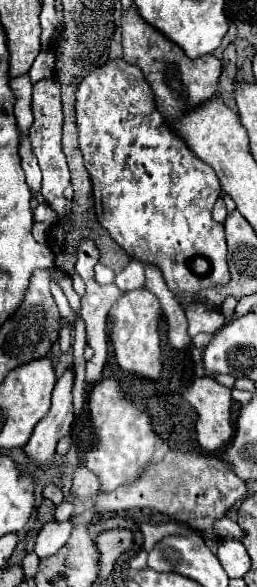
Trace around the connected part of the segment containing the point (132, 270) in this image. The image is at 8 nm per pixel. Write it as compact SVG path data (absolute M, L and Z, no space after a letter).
M131 261L129 267L115 277L115 285L117 285L121 291L139 289L139 287L143 287L143 283L145 283L145 269L143 269L143 265L137 263L137 261Z

